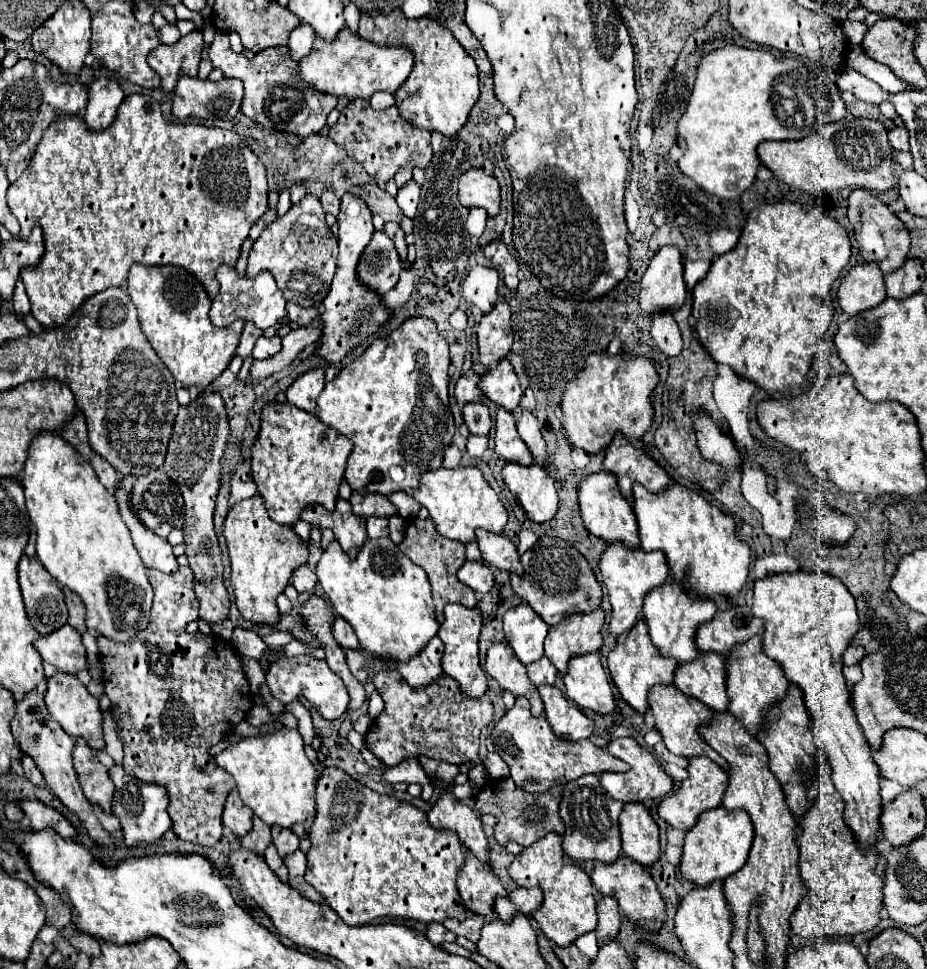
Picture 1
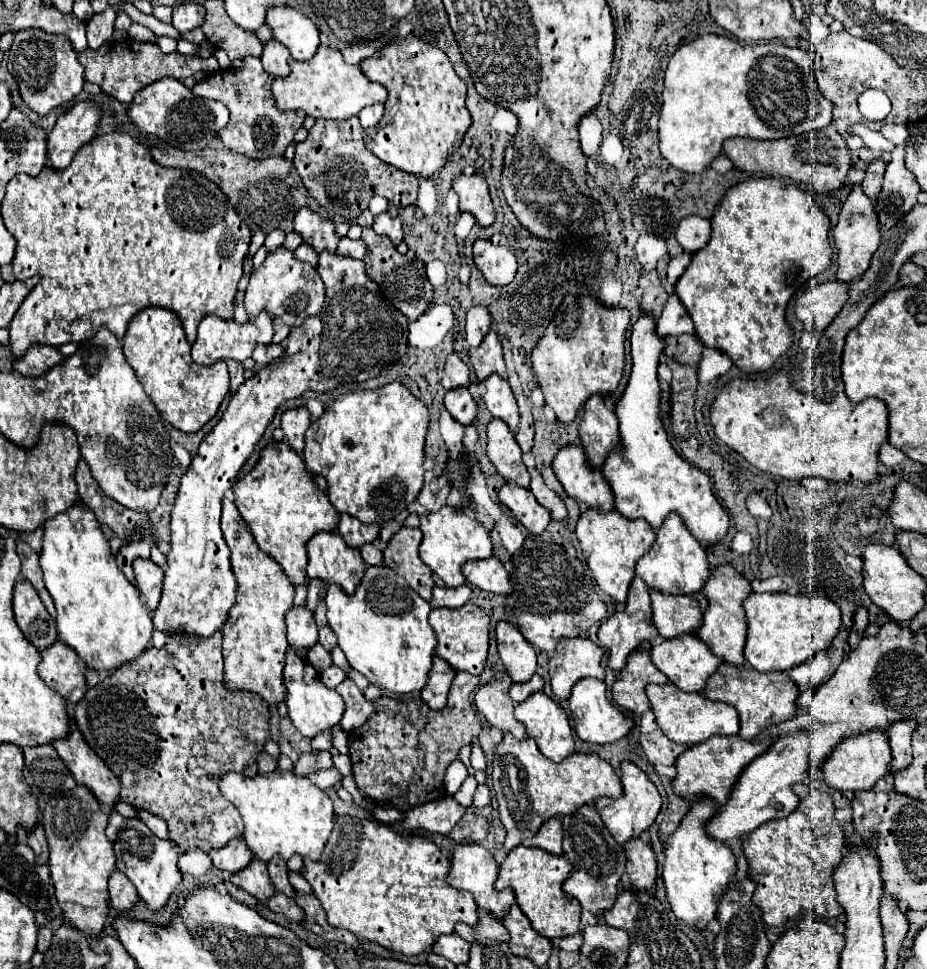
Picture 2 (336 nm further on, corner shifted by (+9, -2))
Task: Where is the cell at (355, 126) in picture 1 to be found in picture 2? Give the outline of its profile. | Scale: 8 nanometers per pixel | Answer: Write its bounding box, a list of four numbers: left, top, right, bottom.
[294,117,418,221]

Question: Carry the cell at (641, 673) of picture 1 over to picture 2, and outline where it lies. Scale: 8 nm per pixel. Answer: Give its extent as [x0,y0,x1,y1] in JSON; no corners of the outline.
[598,577,658,671]

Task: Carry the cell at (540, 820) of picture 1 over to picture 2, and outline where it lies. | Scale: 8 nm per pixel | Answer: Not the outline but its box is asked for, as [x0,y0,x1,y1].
[524,817,564,855]

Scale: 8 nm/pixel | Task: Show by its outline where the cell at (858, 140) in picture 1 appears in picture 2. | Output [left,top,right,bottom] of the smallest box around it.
[722,125,850,191]

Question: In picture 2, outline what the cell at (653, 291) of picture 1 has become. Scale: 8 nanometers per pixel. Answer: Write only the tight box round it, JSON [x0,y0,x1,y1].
[602,315,728,545]

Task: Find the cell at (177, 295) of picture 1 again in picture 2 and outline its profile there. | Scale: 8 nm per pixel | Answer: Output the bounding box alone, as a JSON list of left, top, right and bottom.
[122,309,228,433]

